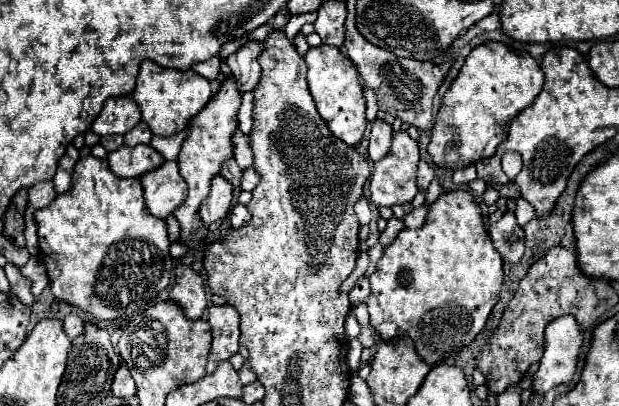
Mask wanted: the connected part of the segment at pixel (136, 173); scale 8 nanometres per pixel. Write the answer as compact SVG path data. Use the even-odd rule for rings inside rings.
M123 144L119 150L111 152L107 160L109 160L111 170L117 176L139 178L141 174L155 170L163 162L163 156L155 148L145 146L145 144L139 144L139 146L133 146L133 148Z

